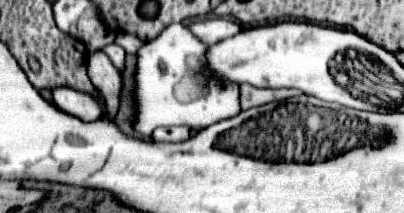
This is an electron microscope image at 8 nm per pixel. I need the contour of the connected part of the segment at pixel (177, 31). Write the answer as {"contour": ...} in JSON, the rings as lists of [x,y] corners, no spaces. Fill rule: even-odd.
{"contour":[[[183,23],[167,25],[155,39],[147,41],[137,51],[133,73],[133,123],[141,135],[151,135],[161,125],[189,125],[193,131],[233,117],[241,111],[239,87],[219,81],[205,67],[205,45],[193,37]]]}

